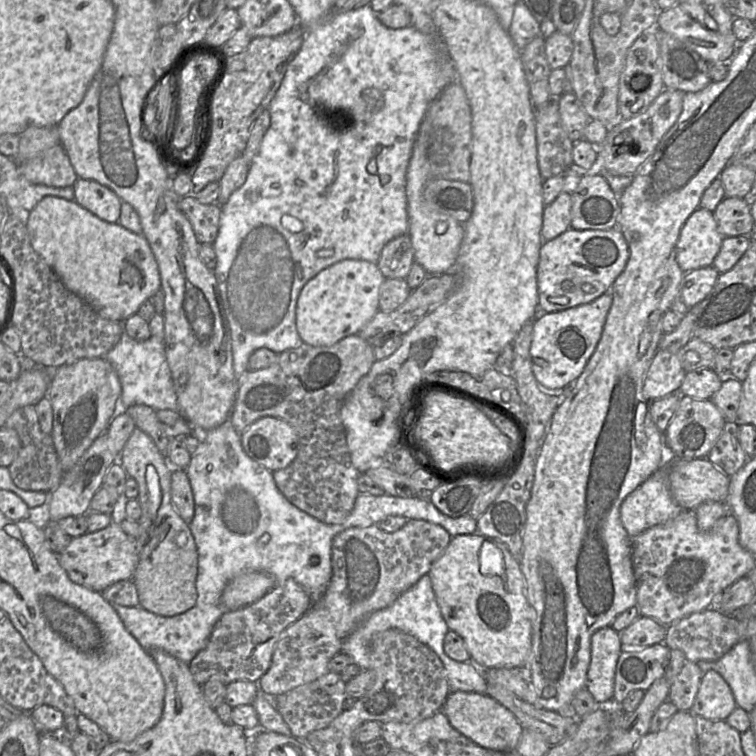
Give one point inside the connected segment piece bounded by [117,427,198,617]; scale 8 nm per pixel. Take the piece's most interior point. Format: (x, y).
(165, 576)

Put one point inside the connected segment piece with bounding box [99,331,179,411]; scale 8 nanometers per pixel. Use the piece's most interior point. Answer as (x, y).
(142, 367)

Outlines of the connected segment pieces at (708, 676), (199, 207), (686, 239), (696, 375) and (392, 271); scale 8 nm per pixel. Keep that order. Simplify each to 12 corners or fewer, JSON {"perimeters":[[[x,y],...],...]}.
{"perimeters":[[[703,673],[691,713],[726,720],[737,707],[724,678]],[[194,195],[179,199],[198,242],[213,244],[221,206]],[[713,212],[684,223],[676,261],[687,273],[711,266],[723,238]],[[711,369],[686,372],[678,393],[711,399],[723,378]],[[410,236],[382,249],[377,266],[385,279],[406,279],[414,263]]]}

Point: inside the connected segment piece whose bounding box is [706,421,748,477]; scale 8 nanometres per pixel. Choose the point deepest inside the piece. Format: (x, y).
(727, 455)

